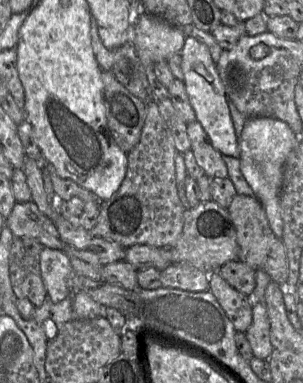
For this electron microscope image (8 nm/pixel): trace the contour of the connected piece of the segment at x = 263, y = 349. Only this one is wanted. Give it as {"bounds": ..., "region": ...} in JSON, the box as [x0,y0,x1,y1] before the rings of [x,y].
{"bounds":[246,302,272,360],"region":[[[258,302],[253,306],[252,322],[246,331],[253,357],[268,360],[272,353],[270,320],[266,304]]]}

